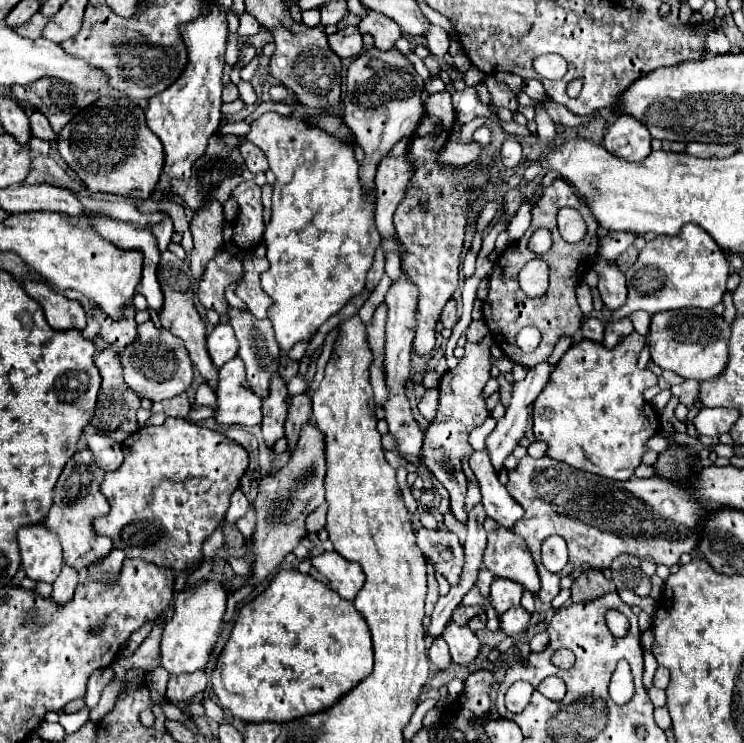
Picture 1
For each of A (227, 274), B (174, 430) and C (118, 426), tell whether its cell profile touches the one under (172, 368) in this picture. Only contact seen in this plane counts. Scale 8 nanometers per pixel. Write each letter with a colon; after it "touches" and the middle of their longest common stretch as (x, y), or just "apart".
A: apart
B: apart
C: touches (124, 378)

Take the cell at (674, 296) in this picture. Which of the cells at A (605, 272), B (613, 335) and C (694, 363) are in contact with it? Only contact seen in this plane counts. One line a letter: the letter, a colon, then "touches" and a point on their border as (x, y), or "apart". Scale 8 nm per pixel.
A: touches (627, 293)
B: touches (619, 319)
C: touches (682, 308)

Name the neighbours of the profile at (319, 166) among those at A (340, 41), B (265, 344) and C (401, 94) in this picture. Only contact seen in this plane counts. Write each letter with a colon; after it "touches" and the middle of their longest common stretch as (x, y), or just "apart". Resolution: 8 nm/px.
A: apart
B: touches (273, 333)
C: touches (361, 183)

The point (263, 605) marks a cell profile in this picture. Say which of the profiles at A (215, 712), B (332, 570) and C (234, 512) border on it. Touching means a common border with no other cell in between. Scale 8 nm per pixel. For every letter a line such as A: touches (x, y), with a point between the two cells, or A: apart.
A: touches (219, 704)
B: touches (338, 593)
C: apart

